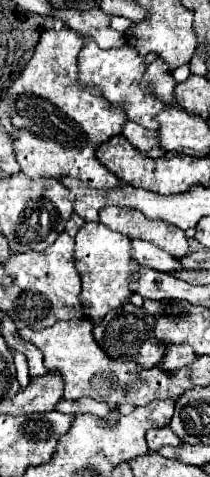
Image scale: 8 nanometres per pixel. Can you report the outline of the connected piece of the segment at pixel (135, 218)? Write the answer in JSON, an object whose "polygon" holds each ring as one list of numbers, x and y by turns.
{"polygon":[[106,206,100,210,100,222,124,236,148,240,172,254,176,260,188,254,188,240,184,232,162,220,148,220,142,212,120,206]]}

